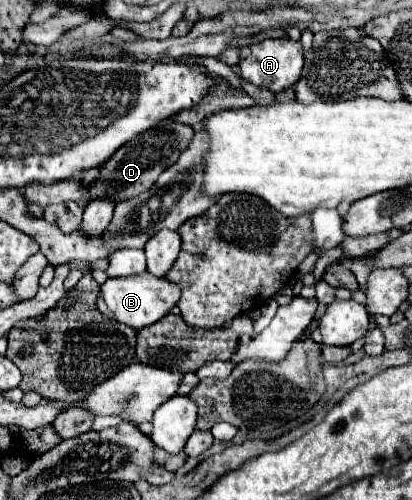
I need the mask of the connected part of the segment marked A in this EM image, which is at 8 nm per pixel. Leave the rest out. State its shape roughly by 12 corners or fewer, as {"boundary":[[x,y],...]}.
{"boundary":[[265,39],[241,47],[241,77],[273,93],[293,87],[301,41]]}

